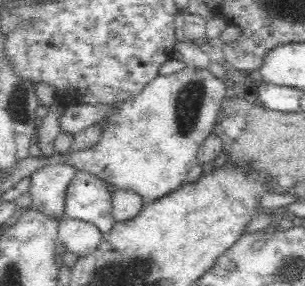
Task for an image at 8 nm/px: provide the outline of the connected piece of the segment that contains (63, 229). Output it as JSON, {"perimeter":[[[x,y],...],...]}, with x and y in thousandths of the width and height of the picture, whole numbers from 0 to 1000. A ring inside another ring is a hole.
{"perimeter":[[[213,752],[190,780],[187,839],[216,864],[216,878],[269,895],[325,864],[338,818],[311,783]]]}

